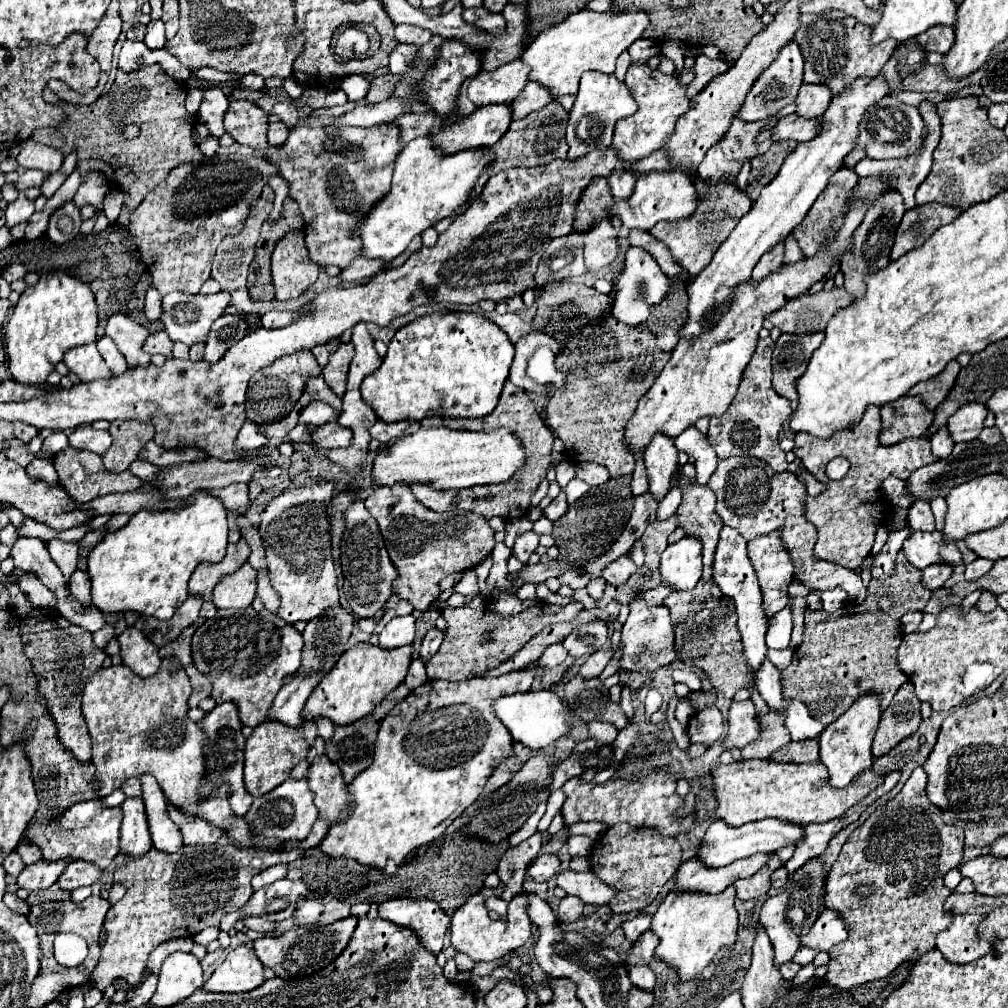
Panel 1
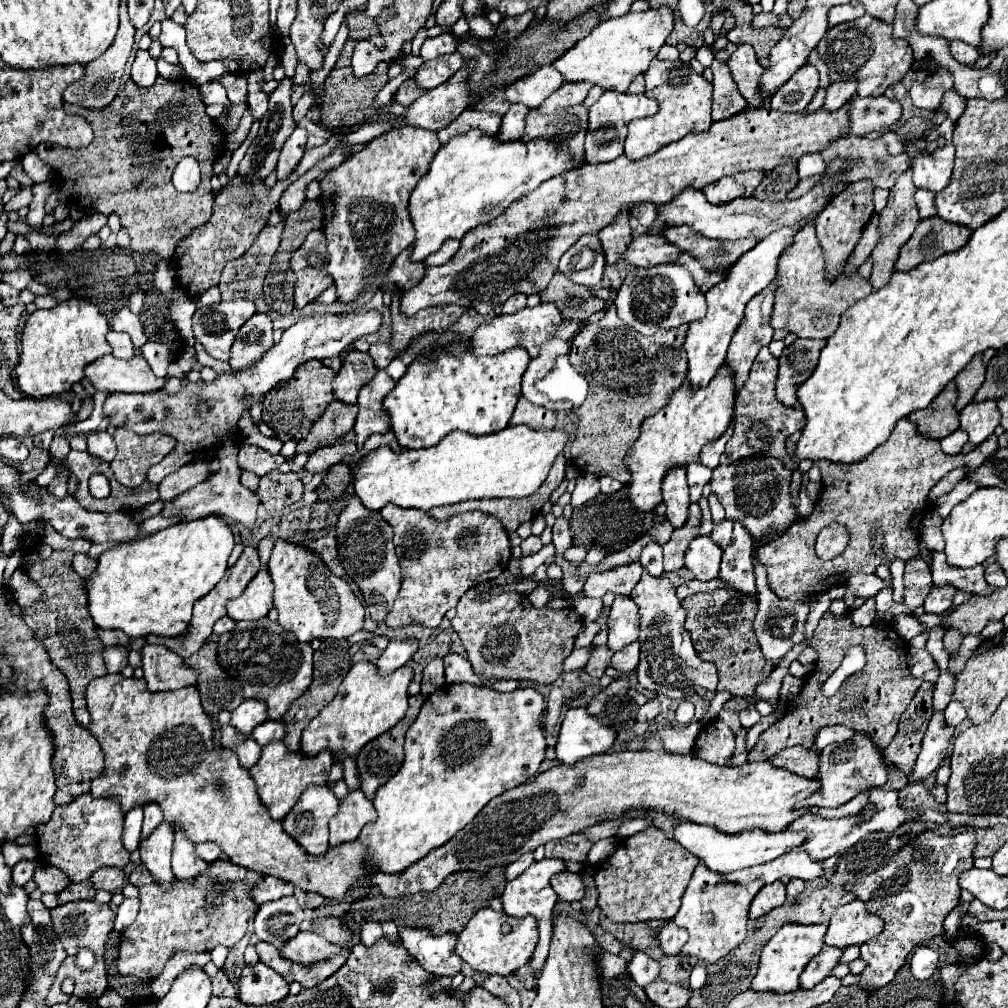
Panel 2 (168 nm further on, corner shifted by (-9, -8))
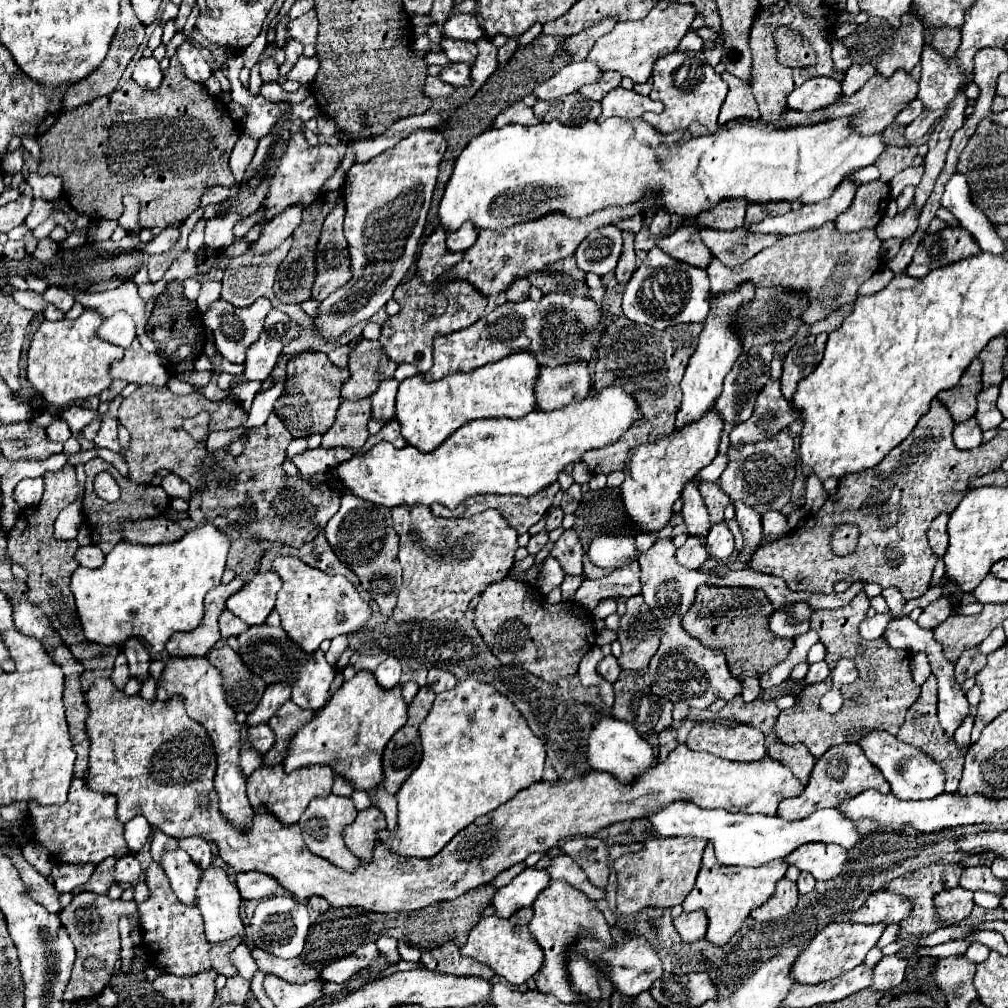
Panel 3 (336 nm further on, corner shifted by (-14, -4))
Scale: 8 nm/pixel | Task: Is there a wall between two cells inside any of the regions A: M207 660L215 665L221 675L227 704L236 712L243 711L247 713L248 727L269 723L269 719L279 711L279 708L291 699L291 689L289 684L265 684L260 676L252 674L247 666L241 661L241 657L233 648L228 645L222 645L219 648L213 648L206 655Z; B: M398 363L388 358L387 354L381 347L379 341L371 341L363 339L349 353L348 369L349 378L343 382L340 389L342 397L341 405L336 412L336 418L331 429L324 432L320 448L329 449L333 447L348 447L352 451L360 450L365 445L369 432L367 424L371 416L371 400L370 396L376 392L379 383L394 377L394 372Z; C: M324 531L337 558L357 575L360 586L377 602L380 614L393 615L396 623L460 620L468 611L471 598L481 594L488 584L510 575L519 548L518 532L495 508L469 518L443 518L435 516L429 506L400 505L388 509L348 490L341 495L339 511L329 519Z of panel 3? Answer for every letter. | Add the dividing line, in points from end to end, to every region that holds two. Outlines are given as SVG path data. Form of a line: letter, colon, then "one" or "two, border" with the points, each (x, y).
A: two, border (268, 685), (262, 691), (259, 701), (247, 713)
B: two, border (369, 397), (355, 399), (342, 399)
C: two, border (390, 509), (392, 525), (399, 538), (397, 558), (401, 566), (402, 577), (392, 614)

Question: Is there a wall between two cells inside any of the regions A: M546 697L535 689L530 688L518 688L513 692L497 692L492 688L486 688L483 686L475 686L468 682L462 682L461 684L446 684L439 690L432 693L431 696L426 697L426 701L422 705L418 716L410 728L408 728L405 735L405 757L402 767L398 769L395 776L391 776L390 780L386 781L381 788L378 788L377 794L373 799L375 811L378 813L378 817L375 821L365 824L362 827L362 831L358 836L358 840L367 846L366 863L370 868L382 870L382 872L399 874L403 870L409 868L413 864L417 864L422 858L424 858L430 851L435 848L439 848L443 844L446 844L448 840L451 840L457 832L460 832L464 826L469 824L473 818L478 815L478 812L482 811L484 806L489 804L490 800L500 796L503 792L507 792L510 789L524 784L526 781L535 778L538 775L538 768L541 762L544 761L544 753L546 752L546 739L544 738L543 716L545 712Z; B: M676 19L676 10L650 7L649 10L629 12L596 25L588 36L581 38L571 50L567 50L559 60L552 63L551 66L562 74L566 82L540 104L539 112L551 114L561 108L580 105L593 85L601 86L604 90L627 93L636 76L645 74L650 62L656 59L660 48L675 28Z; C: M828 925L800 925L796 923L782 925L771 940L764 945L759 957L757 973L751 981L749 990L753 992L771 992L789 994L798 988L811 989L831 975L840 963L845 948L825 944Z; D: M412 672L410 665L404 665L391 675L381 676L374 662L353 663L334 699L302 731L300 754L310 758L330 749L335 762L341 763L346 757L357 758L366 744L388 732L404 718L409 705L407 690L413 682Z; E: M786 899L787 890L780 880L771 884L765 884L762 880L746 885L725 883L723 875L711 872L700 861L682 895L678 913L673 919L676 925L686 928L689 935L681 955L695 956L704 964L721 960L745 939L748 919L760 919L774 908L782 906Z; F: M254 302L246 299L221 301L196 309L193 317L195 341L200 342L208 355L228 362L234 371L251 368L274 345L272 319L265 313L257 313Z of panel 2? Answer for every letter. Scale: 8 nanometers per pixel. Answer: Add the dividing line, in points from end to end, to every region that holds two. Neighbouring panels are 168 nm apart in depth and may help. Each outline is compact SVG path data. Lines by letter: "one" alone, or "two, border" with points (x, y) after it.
A: one
B: two, border (566, 82), (585, 80), (593, 84)
C: two, border (824, 943), (821, 950), (802, 969), (798, 977), (799, 987)
D: one
E: two, border (765, 885), (751, 900), (748, 911), (749, 918)
F: two, border (257, 313), (254, 313), (235, 333), (230, 345), (229, 362)

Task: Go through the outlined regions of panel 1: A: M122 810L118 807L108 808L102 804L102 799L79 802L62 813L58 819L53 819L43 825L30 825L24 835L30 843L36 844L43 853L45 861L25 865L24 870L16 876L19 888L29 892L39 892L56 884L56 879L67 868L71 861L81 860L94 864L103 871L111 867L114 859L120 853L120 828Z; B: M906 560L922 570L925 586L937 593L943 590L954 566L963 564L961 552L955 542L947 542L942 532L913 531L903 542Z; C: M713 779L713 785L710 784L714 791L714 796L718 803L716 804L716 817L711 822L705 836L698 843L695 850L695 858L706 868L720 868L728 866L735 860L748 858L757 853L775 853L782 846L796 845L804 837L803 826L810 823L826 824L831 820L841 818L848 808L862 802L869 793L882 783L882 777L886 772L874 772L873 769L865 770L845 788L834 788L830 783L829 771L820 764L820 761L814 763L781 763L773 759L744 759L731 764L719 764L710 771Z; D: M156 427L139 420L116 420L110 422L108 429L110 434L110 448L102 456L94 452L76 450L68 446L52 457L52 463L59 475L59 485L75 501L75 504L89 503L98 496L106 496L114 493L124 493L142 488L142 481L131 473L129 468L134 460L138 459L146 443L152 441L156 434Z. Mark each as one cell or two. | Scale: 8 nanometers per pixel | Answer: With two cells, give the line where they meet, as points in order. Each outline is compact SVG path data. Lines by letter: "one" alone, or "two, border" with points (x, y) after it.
A: two, border (72, 860), (70, 858), (61, 858), (55, 861), (45, 861)
B: two, border (953, 567), (949, 563), (938, 562), (931, 563), (922, 571)
C: two, border (716, 819), (722, 819), (728, 825), (738, 826), (749, 821), (774, 817), (802, 826)
D: two, border (101, 456), (102, 464), (109, 471), (118, 473), (126, 469), (128, 470)

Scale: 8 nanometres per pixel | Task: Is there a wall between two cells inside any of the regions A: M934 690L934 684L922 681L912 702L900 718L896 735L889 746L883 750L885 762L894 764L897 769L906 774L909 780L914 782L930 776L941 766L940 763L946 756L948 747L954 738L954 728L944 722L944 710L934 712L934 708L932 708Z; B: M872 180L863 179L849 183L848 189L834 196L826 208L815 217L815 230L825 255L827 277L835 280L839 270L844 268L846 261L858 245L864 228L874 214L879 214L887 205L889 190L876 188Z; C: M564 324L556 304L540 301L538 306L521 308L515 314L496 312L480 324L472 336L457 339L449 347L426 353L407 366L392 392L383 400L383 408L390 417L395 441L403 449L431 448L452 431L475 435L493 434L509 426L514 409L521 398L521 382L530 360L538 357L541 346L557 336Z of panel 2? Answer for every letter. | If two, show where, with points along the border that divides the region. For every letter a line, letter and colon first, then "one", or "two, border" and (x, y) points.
A: two, border (933, 711), (917, 753), (912, 779)
B: two, border (875, 187), (871, 194), (874, 213)
C: two, border (468, 338), (469, 348), (475, 355), (493, 355), (518, 346), (524, 349), (531, 358)

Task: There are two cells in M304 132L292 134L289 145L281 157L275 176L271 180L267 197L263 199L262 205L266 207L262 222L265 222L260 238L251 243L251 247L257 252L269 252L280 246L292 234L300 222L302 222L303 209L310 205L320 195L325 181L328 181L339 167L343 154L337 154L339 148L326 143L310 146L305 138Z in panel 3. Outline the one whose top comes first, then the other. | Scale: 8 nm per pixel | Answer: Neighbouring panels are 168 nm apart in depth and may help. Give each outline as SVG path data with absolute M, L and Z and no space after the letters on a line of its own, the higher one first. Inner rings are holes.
M304 132L292 134L289 139L289 145L281 157L275 176L271 180L267 197L263 199L262 205L266 207L262 222L269 222L279 212L289 206L299 204L302 207L310 205L320 195L321 188L325 181L328 181L339 167L343 154L337 154L339 148L335 148L326 143L319 143L316 146L310 146L305 138Z
M299 204L289 206L279 212L269 222L265 222L260 238L256 242L251 243L251 247L257 252L269 252L280 246L292 234L300 222L302 222L302 214L304 207Z

